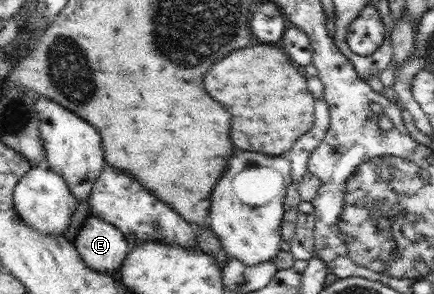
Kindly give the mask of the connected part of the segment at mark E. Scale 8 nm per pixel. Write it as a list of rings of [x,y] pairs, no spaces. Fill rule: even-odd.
[[[91,214],[73,243],[90,268],[108,274],[121,268],[130,251],[122,232],[113,224]]]

